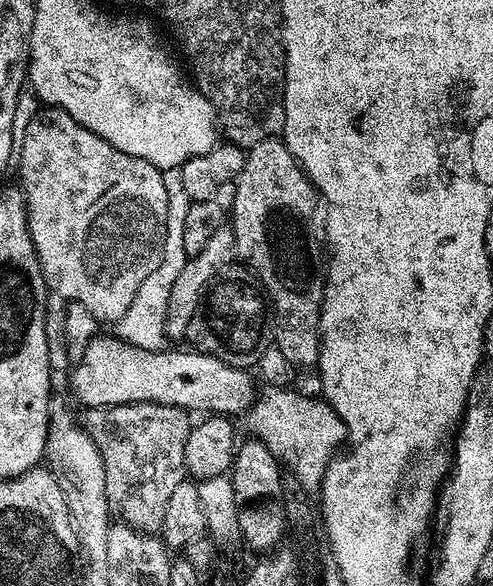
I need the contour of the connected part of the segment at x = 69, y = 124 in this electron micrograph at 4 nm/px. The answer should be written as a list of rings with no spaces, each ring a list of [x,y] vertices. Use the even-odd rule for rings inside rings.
[[[51,107],[41,108],[41,113],[37,117],[32,117],[28,121],[28,126],[24,129],[24,138],[18,141],[18,165],[20,161],[20,181],[19,188],[24,190],[24,205],[28,209],[28,230],[34,243],[34,251],[38,255],[40,270],[44,276],[44,284],[49,290],[52,289],[60,297],[65,297],[65,302],[81,305],[90,311],[90,315],[96,317],[97,322],[115,323],[122,315],[126,315],[126,307],[134,303],[134,295],[138,295],[138,287],[142,287],[154,267],[158,267],[165,260],[164,240],[168,237],[168,206],[170,200],[167,191],[163,187],[163,172],[156,169],[146,159],[138,159],[134,155],[126,155],[118,151],[106,139],[94,135],[86,127],[82,127],[66,111],[53,109]]]

